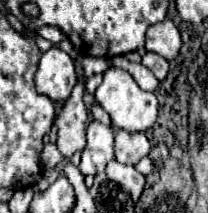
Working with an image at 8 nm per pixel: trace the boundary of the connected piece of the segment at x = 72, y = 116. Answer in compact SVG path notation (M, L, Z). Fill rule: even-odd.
M74 59L76 71L78 71L78 83L72 89L72 95L68 101L60 107L56 117L58 127L58 139L56 147L64 157L72 157L76 151L84 149L86 145L86 121L88 111L84 107L82 95L84 95L84 71L80 65L80 59Z

